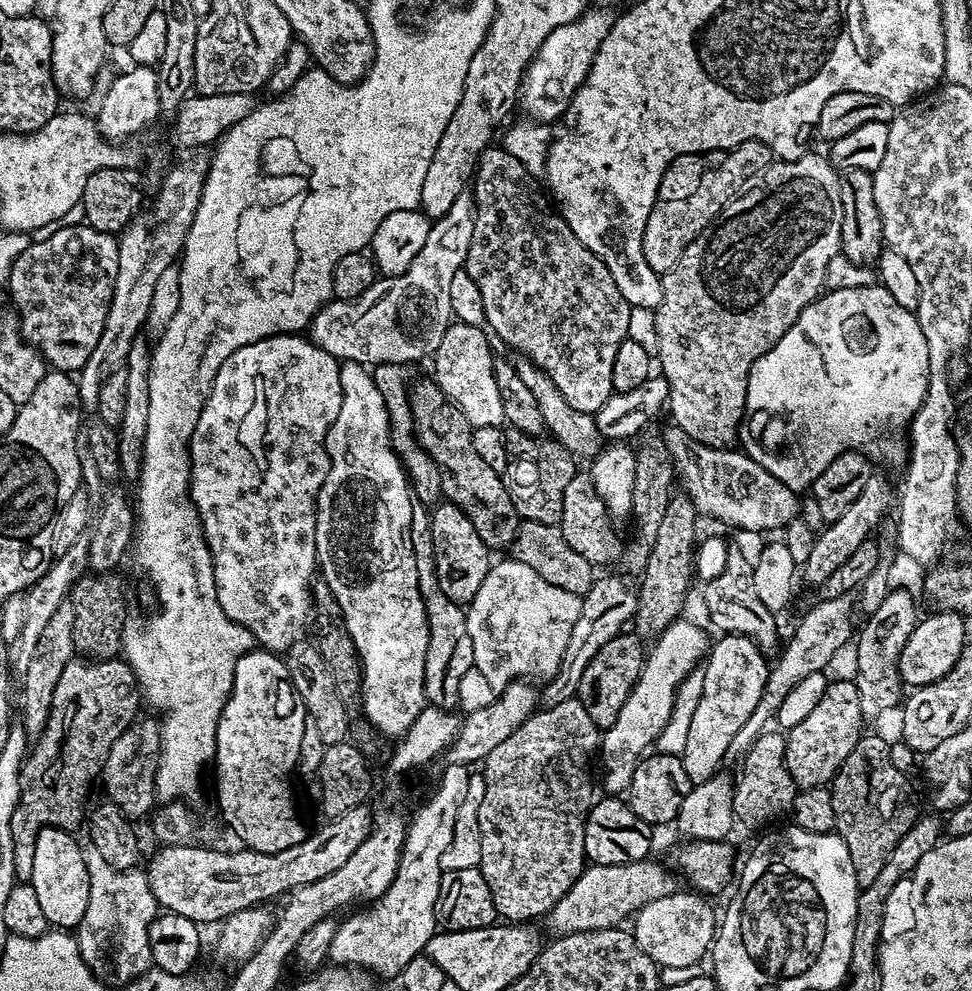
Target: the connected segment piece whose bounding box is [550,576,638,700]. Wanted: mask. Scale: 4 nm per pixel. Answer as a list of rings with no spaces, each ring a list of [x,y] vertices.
[[[604,576],[593,583],[592,589],[580,601],[580,613],[578,614],[578,622],[574,622],[574,631],[570,634],[570,642],[566,646],[566,654],[562,656],[560,669],[557,670],[555,676],[551,677],[553,697],[556,700],[571,700],[576,696],[578,686],[582,682],[582,670],[586,670],[586,666],[590,666],[590,658],[594,658],[594,654],[598,654],[598,650],[602,646],[606,646],[606,642],[610,642],[610,638],[620,635],[625,631],[624,624],[633,619],[636,614],[636,598],[638,592],[635,587],[632,588],[624,580],[619,580],[616,576]]]

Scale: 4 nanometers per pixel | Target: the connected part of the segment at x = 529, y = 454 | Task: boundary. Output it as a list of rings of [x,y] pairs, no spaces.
[[[518,431],[511,433],[508,440],[508,465],[502,475],[506,494],[510,494],[510,502],[514,502],[514,510],[521,520],[560,521],[566,486],[578,473],[576,463],[577,457],[557,440],[526,436]]]

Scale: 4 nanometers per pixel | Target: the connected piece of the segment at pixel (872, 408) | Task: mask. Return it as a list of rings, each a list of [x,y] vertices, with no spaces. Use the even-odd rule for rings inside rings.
[[[874,283],[854,290],[825,291],[804,307],[796,321],[790,326],[790,330],[786,330],[782,334],[782,338],[772,349],[758,357],[750,370],[746,402],[744,403],[746,432],[756,439],[756,444],[760,448],[749,447],[747,454],[750,458],[754,458],[754,462],[758,462],[766,470],[770,470],[770,474],[774,474],[774,478],[778,478],[778,482],[782,482],[791,492],[797,494],[807,493],[811,489],[812,483],[816,481],[817,472],[824,469],[825,464],[834,462],[834,458],[844,455],[845,452],[858,452],[866,456],[869,461],[875,462],[880,456],[880,448],[884,448],[886,463],[903,465],[906,460],[905,449],[903,452],[902,449],[896,448],[896,440],[892,436],[898,435],[900,428],[907,429],[912,417],[922,406],[924,395],[928,393],[929,370],[930,354],[926,344],[926,334],[922,334],[922,326],[918,326],[915,312],[906,310],[906,306],[898,306],[898,302],[894,302],[890,290],[886,290],[879,283]]]

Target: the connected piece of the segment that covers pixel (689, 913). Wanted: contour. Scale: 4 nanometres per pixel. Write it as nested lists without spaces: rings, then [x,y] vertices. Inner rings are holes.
[[[677,890],[666,898],[639,905],[631,921],[630,931],[638,946],[642,946],[642,950],[646,950],[646,954],[650,954],[652,961],[661,969],[684,968],[688,964],[699,965],[700,959],[709,955],[716,935],[717,913],[716,916],[712,913],[712,908],[704,901],[707,899],[703,895],[692,890],[687,891]]]

